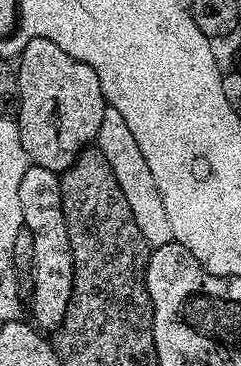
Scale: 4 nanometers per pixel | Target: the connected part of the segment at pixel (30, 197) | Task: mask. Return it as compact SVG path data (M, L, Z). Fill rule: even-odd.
M27 166L25 177L21 177L21 189L17 189L17 197L21 201L23 225L33 233L34 252L29 284L30 318L36 328L51 333L61 325L65 317L71 300L71 286L75 280L75 262L71 256L69 229L65 225L65 213L61 205L59 175L49 169Z

